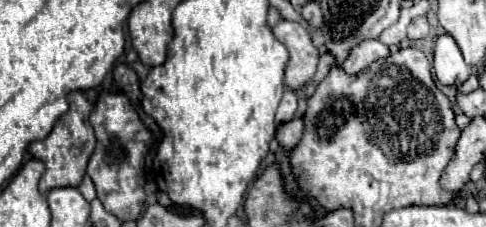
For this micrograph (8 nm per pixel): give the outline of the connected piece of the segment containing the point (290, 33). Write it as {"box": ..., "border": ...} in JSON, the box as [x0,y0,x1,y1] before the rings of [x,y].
{"box":[273,19,319,89],"border":[[[281,19],[273,27],[273,35],[289,51],[289,61],[285,65],[285,85],[291,89],[303,89],[305,83],[315,75],[319,53],[311,41],[309,29],[299,23]]]}

